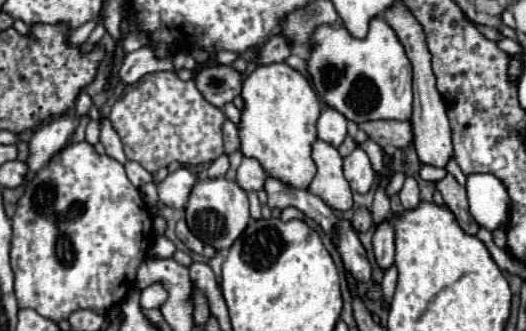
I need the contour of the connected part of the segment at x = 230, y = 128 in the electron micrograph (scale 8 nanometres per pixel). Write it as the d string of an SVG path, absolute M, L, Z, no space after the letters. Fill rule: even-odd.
M226 119L226 121L224 121L224 125L222 125L222 131L224 131L224 149L226 149L226 153L236 151L236 149L240 147L236 125L234 125L230 119Z

